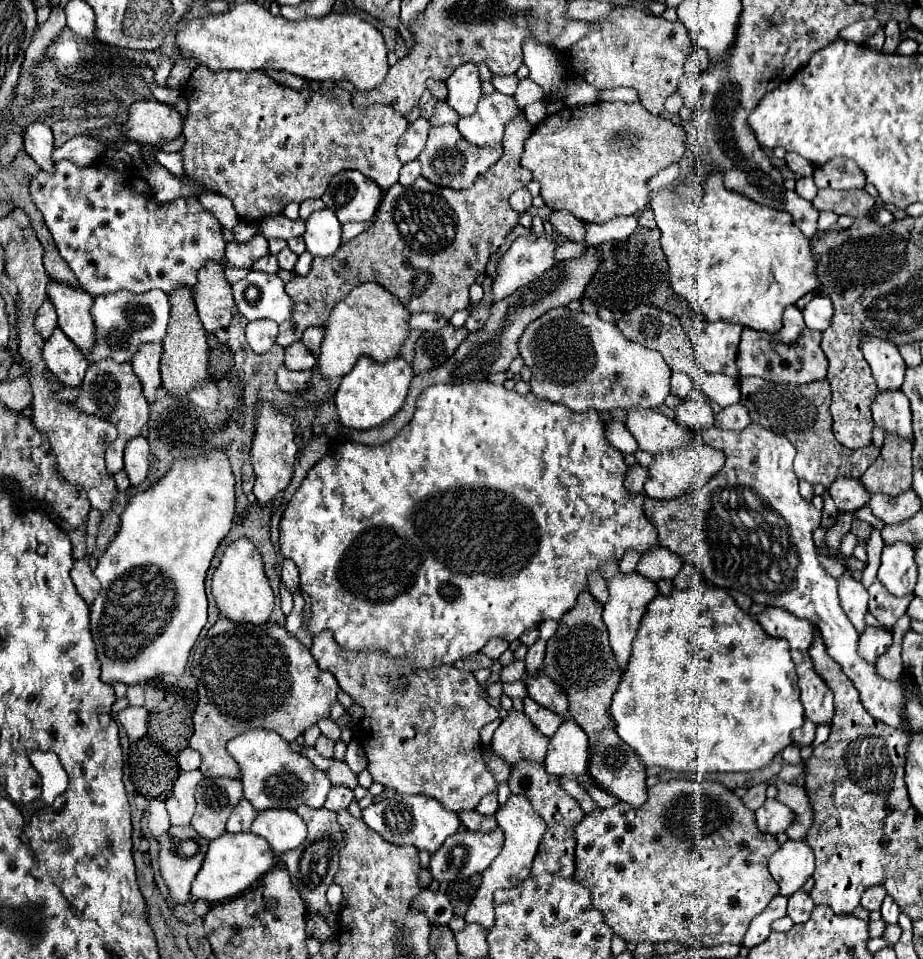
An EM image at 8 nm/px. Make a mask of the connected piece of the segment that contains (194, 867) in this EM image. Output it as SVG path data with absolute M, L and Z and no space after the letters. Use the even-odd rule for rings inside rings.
M187 825L187 827L171 827L167 835L159 839L161 849L159 849L159 867L161 875L171 891L171 899L175 903L187 903L189 901L189 889L191 883L201 869L201 863L207 853L209 841L199 837L199 833ZM193 839L199 845L199 851L191 857L181 857L179 855L179 843Z

